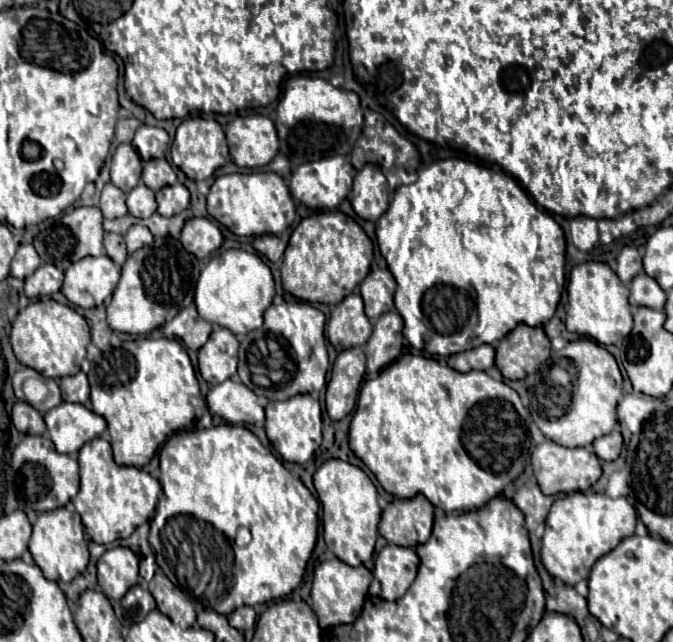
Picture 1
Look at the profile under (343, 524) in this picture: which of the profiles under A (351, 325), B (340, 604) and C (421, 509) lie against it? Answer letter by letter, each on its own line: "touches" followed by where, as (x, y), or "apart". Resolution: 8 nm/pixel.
A: apart
B: touches (346, 563)
C: touches (378, 521)

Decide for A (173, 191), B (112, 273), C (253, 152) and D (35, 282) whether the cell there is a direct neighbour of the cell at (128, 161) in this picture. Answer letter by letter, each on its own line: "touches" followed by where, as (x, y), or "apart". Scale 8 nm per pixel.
A: apart
B: apart
C: apart
D: apart

